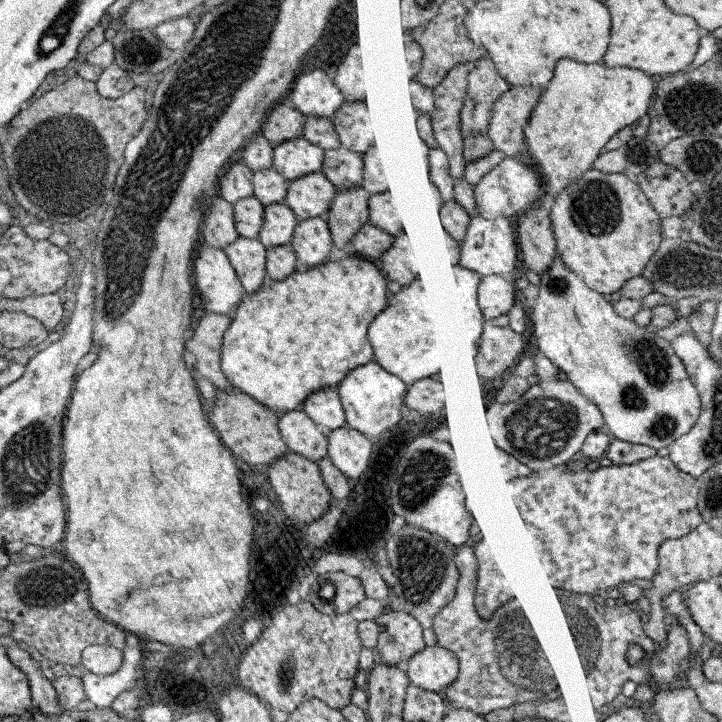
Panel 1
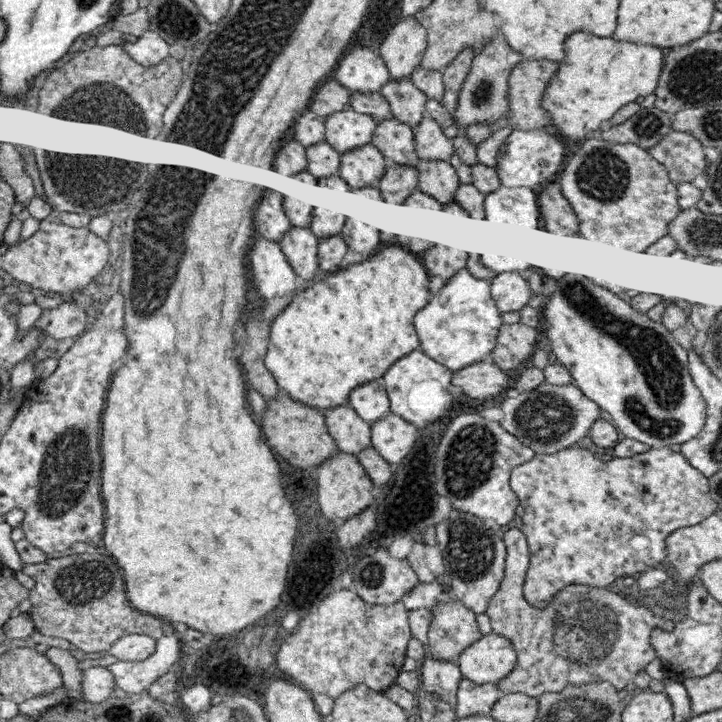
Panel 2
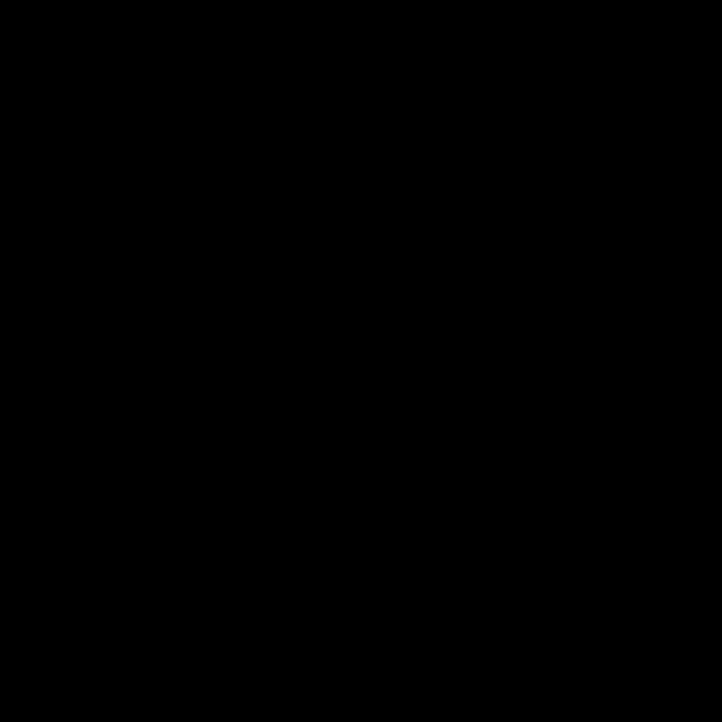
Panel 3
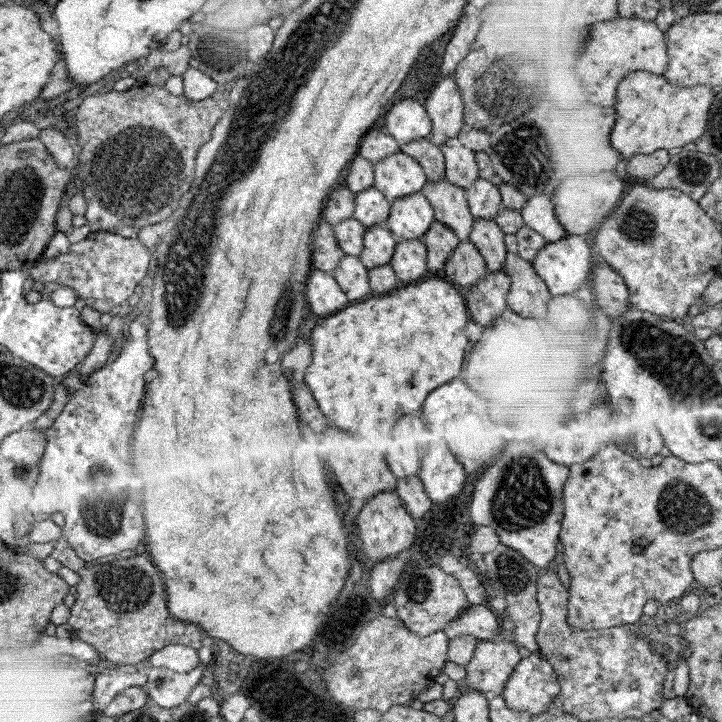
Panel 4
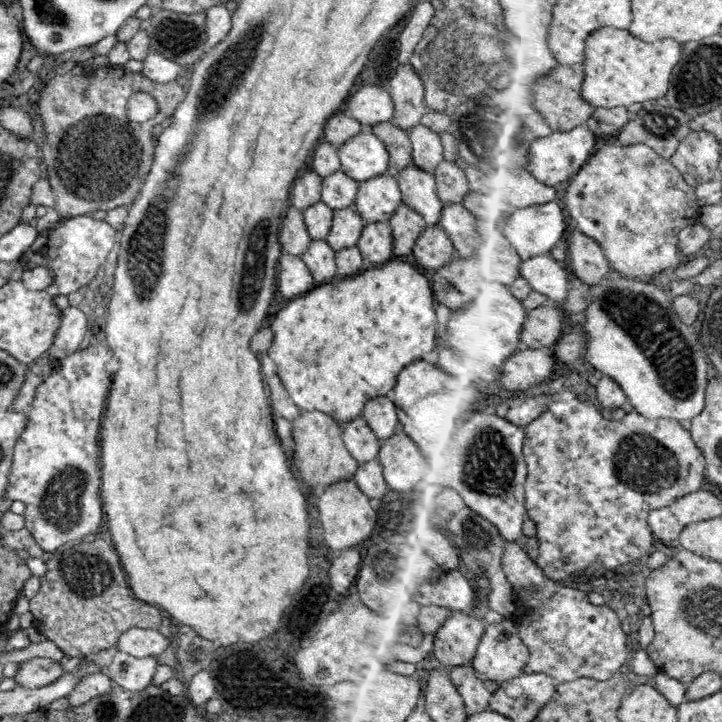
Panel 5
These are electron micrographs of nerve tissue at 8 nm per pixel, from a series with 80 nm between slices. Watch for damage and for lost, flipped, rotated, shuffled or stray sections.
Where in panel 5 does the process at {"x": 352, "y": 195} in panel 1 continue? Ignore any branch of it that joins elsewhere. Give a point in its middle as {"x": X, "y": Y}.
{"x": 406, "y": 224}

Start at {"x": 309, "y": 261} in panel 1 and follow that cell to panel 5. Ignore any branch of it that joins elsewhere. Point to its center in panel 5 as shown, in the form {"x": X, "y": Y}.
{"x": 376, "y": 246}

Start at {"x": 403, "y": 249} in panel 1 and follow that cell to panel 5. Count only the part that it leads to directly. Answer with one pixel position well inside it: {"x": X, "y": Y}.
{"x": 452, "y": 285}

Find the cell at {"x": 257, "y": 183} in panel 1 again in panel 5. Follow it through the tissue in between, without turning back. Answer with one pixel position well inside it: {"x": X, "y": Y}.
{"x": 338, "y": 191}

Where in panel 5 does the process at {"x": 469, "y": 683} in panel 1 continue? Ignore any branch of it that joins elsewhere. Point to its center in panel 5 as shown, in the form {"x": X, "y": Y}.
{"x": 567, "y": 638}

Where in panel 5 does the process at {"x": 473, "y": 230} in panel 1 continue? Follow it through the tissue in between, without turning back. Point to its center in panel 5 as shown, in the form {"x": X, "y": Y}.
{"x": 533, "y": 231}

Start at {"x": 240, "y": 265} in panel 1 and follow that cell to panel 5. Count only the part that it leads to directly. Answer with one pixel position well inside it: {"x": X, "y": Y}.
{"x": 320, "y": 258}

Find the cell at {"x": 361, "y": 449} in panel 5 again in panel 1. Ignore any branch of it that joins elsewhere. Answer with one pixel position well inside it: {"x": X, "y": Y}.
{"x": 300, "y": 436}

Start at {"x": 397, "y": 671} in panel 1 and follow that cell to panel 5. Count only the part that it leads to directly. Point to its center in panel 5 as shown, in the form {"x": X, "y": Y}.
{"x": 442, "y": 703}

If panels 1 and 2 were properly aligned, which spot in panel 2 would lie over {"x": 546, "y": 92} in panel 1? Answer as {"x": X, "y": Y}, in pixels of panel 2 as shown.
{"x": 551, "y": 67}

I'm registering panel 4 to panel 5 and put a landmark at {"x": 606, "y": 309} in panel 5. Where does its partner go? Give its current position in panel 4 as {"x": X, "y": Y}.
{"x": 638, "y": 352}

